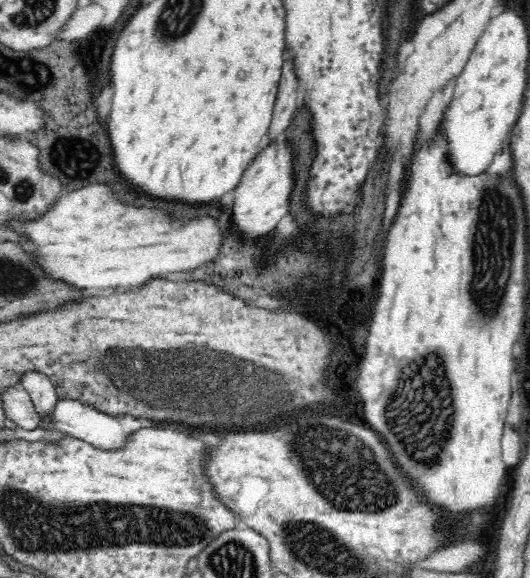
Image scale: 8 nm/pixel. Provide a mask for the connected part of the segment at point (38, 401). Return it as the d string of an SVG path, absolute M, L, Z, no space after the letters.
M28 373L23 378L23 389L30 395L35 413L39 415L39 426L52 433L56 431L54 411L58 405L59 396L50 379L41 373Z

